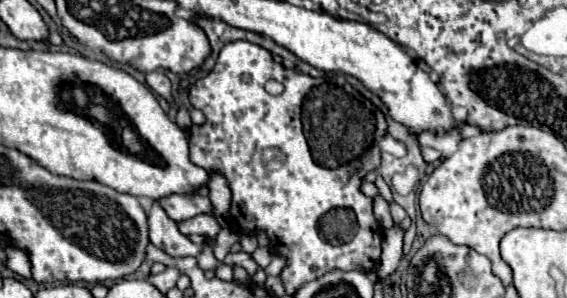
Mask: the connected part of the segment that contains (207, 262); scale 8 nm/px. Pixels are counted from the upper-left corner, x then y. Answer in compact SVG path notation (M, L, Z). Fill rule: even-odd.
M204 237L204 243L202 243L200 255L198 255L198 267L202 271L208 271L208 269L216 269L218 265L220 265L220 261L212 253L212 241L208 237Z

